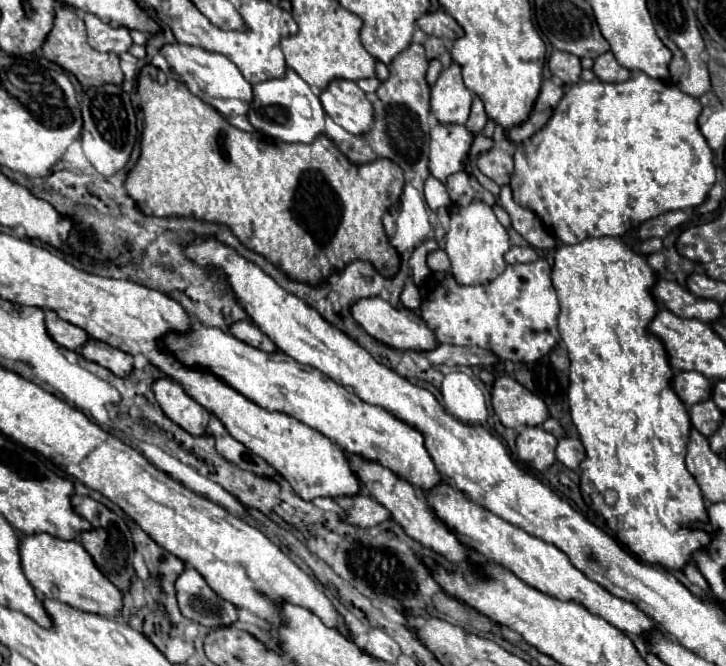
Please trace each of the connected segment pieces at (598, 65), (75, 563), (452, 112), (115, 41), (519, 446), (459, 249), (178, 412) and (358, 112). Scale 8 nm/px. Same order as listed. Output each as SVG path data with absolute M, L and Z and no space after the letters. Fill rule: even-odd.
M604 52L602 56L598 56L594 60L594 68L592 70L598 76L598 80L602 80L602 82L624 82L624 80L630 78L630 70L622 68L616 62L612 52Z
M30 536L26 542L22 542L22 564L30 584L48 600L58 600L76 610L106 618L122 616L122 592L98 570L92 556L78 540L42 540L40 536Z
M456 62L442 68L430 98L430 108L440 122L464 124L470 114L472 94L464 86L460 76L460 66Z
M88 16L88 34L90 34L90 46L98 52L114 52L124 54L132 46L130 32L124 28L112 28L104 22L100 22L96 16Z
M528 426L516 438L516 454L520 460L532 464L538 472L542 472L556 460L556 444L558 440L550 432L542 430L540 426Z
M470 202L468 206L452 208L450 230L446 234L444 252L452 262L452 276L460 284L488 284L500 272L504 272L506 262L502 254L510 250L510 238L506 228L496 220L492 208L484 202Z
M160 378L152 384L152 390L162 412L174 424L184 428L192 436L202 436L206 432L210 414L194 398L190 398L178 382L170 378Z
M334 80L322 94L326 114L354 136L362 136L372 128L374 108L356 82Z

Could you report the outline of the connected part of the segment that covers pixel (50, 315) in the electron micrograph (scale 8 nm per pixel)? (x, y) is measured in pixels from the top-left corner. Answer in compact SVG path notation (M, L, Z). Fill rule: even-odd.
M46 310L44 322L46 322L46 330L50 338L66 350L78 350L88 340L88 334L82 328L60 320L52 310Z

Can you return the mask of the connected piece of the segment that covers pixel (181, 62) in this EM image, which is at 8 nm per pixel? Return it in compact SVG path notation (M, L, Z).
M166 44L160 50L160 54L168 60L170 72L178 76L194 96L216 108L220 114L238 116L248 112L252 104L252 84L244 80L238 66L232 64L224 54L208 52L204 48L188 46L188 44Z

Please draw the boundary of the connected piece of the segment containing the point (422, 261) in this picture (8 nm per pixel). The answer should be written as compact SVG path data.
M428 240L428 242L422 242L414 254L412 254L412 278L416 284L420 284L424 278L428 278L430 274L430 268L426 266L426 256L430 252L438 250L438 244L434 240Z

